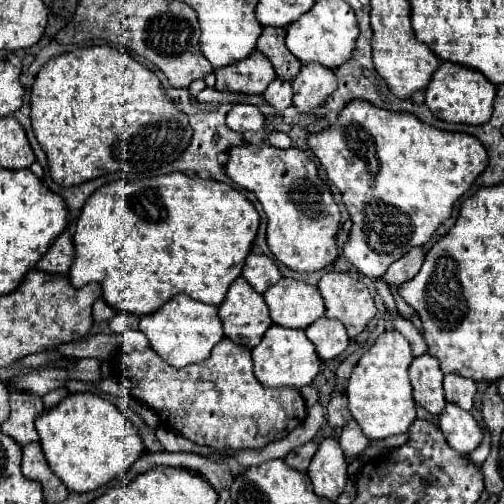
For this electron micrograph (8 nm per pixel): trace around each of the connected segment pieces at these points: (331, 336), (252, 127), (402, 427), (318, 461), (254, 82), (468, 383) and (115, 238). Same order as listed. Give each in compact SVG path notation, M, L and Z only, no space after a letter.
M320 317L306 329L306 337L314 343L316 353L320 359L328 361L338 357L348 347L348 333L340 321Z
M236 103L226 115L226 125L232 131L246 133L246 131L260 131L264 127L266 117L260 113L258 107L246 105L246 103Z
M384 331L352 369L346 387L348 409L370 441L406 433L416 419L416 403L408 381L408 365L412 359L410 343L398 331Z
M324 439L308 467L316 495L336 501L348 479L348 463L336 439Z
M254 51L246 59L240 59L232 65L220 67L214 71L218 91L242 91L242 93L264 93L268 83L276 77L272 63L260 53Z
M456 373L444 375L444 395L446 401L460 405L462 409L470 411L474 405L474 393L476 393L476 383L474 379L460 377Z
M176 171L152 179L106 183L90 195L76 221L72 235L74 261L68 277L74 287L84 287L90 281L100 283L104 301L117 312L146 315L160 309L176 293L186 293L208 305L220 305L230 283L242 271L258 225L260 217L254 205L222 181Z

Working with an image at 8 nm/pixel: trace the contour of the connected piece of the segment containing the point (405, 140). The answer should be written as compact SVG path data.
M352 99L340 111L334 125L320 133L310 133L306 143L324 167L326 177L340 189L342 203L354 223L342 247L342 255L370 279L384 275L388 267L412 247L424 245L440 223L450 217L454 203L470 189L474 179L488 165L484 145L476 137L436 129L420 121L416 115L380 109L364 99Z

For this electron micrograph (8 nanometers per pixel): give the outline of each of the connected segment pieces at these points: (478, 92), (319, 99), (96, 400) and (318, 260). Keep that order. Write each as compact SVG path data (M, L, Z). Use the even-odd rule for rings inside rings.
M442 61L426 87L426 105L438 119L444 119L450 123L482 125L492 117L494 95L496 95L494 83L490 83L480 71L458 63Z
M304 63L296 79L292 81L294 105L300 113L308 113L322 105L336 89L336 75L332 69L320 63Z
M92 393L68 395L54 409L42 411L36 419L36 431L50 469L76 493L102 487L124 473L144 451L142 439L122 411L114 403Z
M244 143L228 151L224 169L234 183L252 191L262 203L268 215L268 247L288 269L310 273L330 265L338 257L336 233L342 225L342 217L332 199L332 191L318 177L316 163L306 151L296 147L276 149L270 143Z

